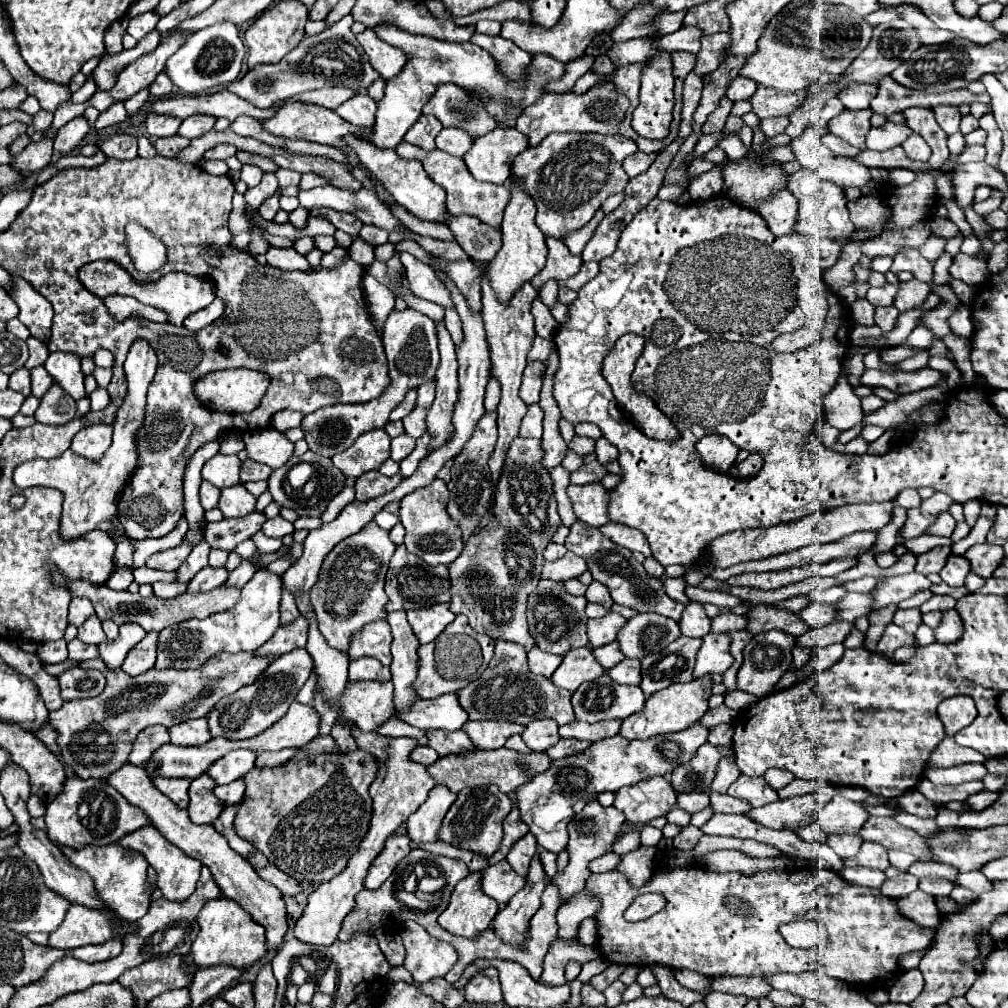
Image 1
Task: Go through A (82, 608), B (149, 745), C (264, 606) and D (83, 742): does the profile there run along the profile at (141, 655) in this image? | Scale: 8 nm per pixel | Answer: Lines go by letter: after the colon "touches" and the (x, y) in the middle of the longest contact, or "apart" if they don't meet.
A: apart
B: apart
C: touches (156, 649)
D: touches (135, 675)

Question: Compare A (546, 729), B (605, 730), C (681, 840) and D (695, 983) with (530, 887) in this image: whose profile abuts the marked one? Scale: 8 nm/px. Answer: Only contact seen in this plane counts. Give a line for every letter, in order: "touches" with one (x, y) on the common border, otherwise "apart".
A: apart
B: apart
C: apart
D: apart

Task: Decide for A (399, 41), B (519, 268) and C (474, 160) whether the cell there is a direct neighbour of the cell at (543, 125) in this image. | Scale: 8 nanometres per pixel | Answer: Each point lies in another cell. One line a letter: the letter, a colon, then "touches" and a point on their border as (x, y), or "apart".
A: touches (534, 102)
B: apart
C: touches (524, 135)

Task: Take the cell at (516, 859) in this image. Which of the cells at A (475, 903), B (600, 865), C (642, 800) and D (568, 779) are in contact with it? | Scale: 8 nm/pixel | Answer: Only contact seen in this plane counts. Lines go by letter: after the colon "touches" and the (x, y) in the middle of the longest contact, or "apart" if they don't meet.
A: apart
B: apart
C: apart
D: touches (535, 838)

